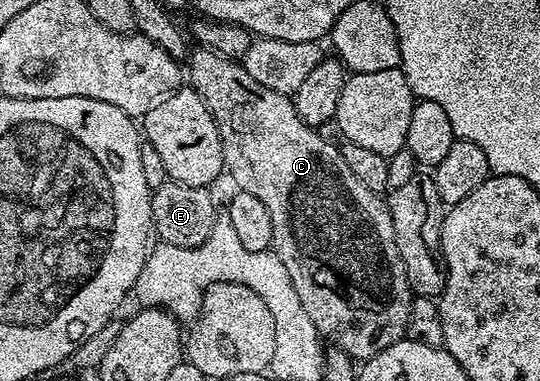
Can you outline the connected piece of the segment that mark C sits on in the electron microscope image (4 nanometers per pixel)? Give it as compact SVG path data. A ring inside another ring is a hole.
M196 46L190 52L190 63L189 83L195 92L203 98L209 113L215 119L219 130L226 174L228 176L231 174L232 181L236 183L234 186L238 190L253 193L253 197L258 197L265 204L265 209L269 212L269 221L273 221L271 247L276 257L281 261L281 265L285 265L285 273L289 273L289 281L293 281L293 289L297 289L297 297L301 297L301 305L305 308L305 313L309 313L309 321L313 321L319 336L326 340L332 348L344 351L346 355L350 355L356 361L372 359L377 353L389 349L389 345L404 339L409 325L413 292L407 280L405 265L401 261L401 253L397 249L397 241L393 233L393 217L389 213L384 196L373 193L373 189L365 189L365 185L361 185L361 181L357 181L357 177L353 177L349 165L345 165L342 150L338 146L334 147L336 144L332 140L326 139L316 128L305 125L305 121L301 121L301 117L297 113L294 102L288 96L277 93L273 89L265 89L265 85L261 85L261 81L253 81L253 77L249 77L242 62L227 59L216 51L210 51L208 47Z

